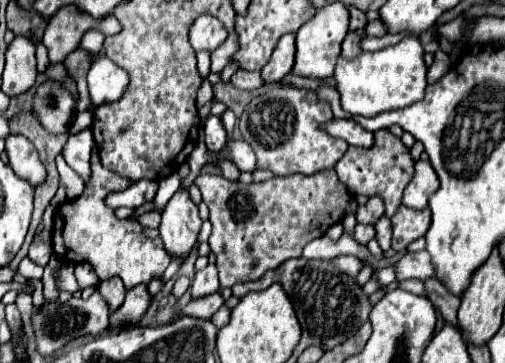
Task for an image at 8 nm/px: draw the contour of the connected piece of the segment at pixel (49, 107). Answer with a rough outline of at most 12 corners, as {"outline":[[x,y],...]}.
{"outline":[[47,79],[33,95],[33,115],[47,133],[67,133],[73,97]]}

